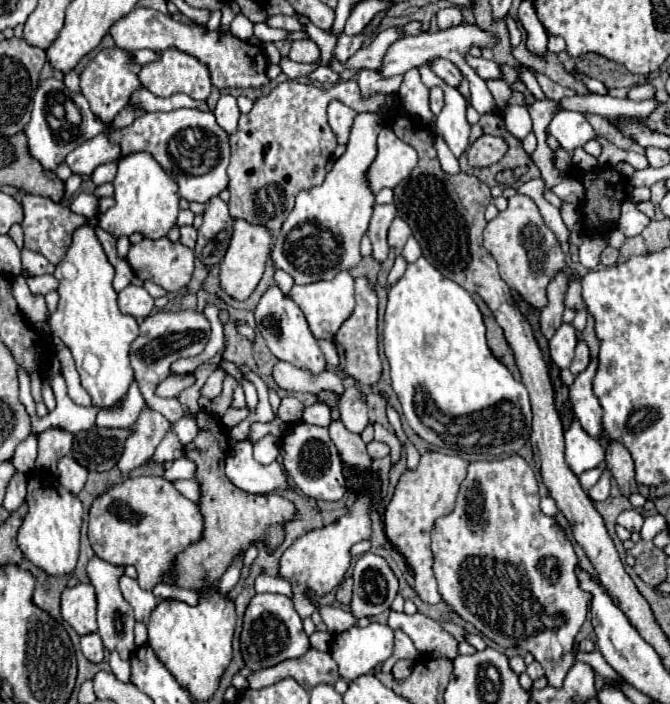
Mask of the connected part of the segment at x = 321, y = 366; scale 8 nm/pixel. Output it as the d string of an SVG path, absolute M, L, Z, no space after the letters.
M273 283L261 297L257 309L255 309L255 323L257 323L257 331L263 335L269 351L281 359L281 361L289 361L299 369L307 369L313 375L319 375L321 371L327 371L327 361L321 355L321 349L317 347L317 339L313 337L313 333L309 331L309 325L305 321L303 311L297 307L297 303L285 295L277 283Z

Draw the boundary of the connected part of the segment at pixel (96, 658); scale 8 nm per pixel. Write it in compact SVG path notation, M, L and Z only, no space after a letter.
M99 633L83 635L83 637L81 637L81 651L83 651L83 655L85 655L91 663L99 663L99 661L103 659L103 653L105 653Z

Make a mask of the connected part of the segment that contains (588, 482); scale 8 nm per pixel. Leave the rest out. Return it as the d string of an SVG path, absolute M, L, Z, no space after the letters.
M599 465L599 467L595 467L595 469L589 469L589 471L581 473L581 475L579 475L579 481L581 481L583 489L591 489L591 487L599 481L601 471L603 471L603 465Z

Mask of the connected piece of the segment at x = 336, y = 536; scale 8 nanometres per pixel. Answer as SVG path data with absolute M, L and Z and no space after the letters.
M369 495L357 497L355 505L349 509L349 515L343 515L339 521L325 525L321 529L311 529L303 537L299 537L283 555L279 561L279 575L287 579L293 587L293 603L301 619L309 617L315 611L315 605L311 603L311 595L323 597L331 593L345 577L351 555L349 549L353 543L369 539L371 535L371 521L369 521Z

